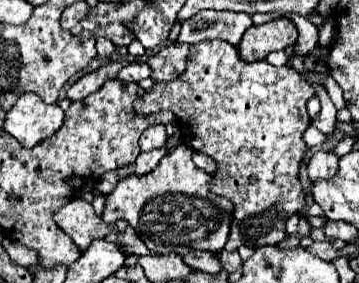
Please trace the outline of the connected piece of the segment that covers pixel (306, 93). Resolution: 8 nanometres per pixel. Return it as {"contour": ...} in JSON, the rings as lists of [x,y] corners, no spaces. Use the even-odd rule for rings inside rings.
{"contour":[[[205,40],[193,44],[187,60],[189,62],[183,76],[171,82],[157,82],[135,100],[133,108],[143,116],[159,110],[173,112],[183,144],[211,156],[217,162],[217,172],[211,176],[211,192],[233,202],[233,222],[225,250],[233,252],[239,246],[259,248],[281,242],[287,236],[287,218],[305,210],[305,194],[301,190],[297,172],[307,150],[301,136],[311,122],[305,104],[315,94],[313,88],[291,66],[277,68],[267,60],[251,64],[243,62],[237,54],[237,48],[223,40]]]}

